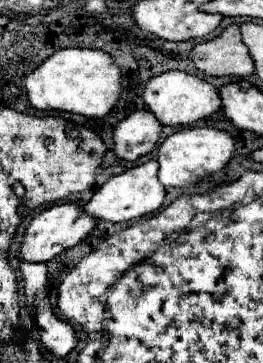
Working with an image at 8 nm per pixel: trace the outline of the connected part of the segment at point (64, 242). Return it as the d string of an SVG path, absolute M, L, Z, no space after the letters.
M58 204L52 208L42 210L38 216L32 218L28 228L24 230L24 238L20 242L20 260L24 262L46 262L58 256L60 252L76 246L82 238L90 234L96 220L80 210L76 204Z

